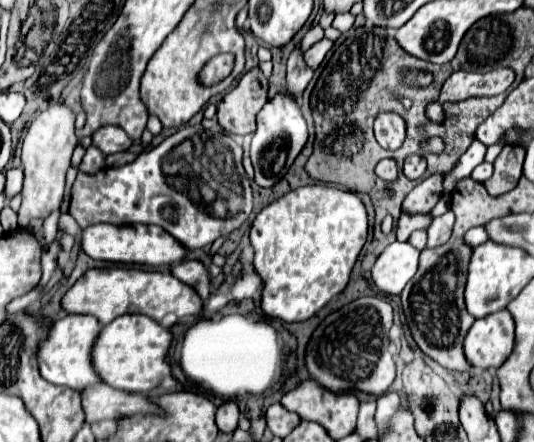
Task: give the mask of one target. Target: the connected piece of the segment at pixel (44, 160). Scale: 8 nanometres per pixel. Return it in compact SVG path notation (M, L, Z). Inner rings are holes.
M64 104L48 106L30 124L22 144L24 186L20 192L22 206L18 210L18 224L28 224L32 218L46 220L54 210L60 210L60 204L64 200L66 172L76 146L78 146L78 138L74 130L74 112Z

